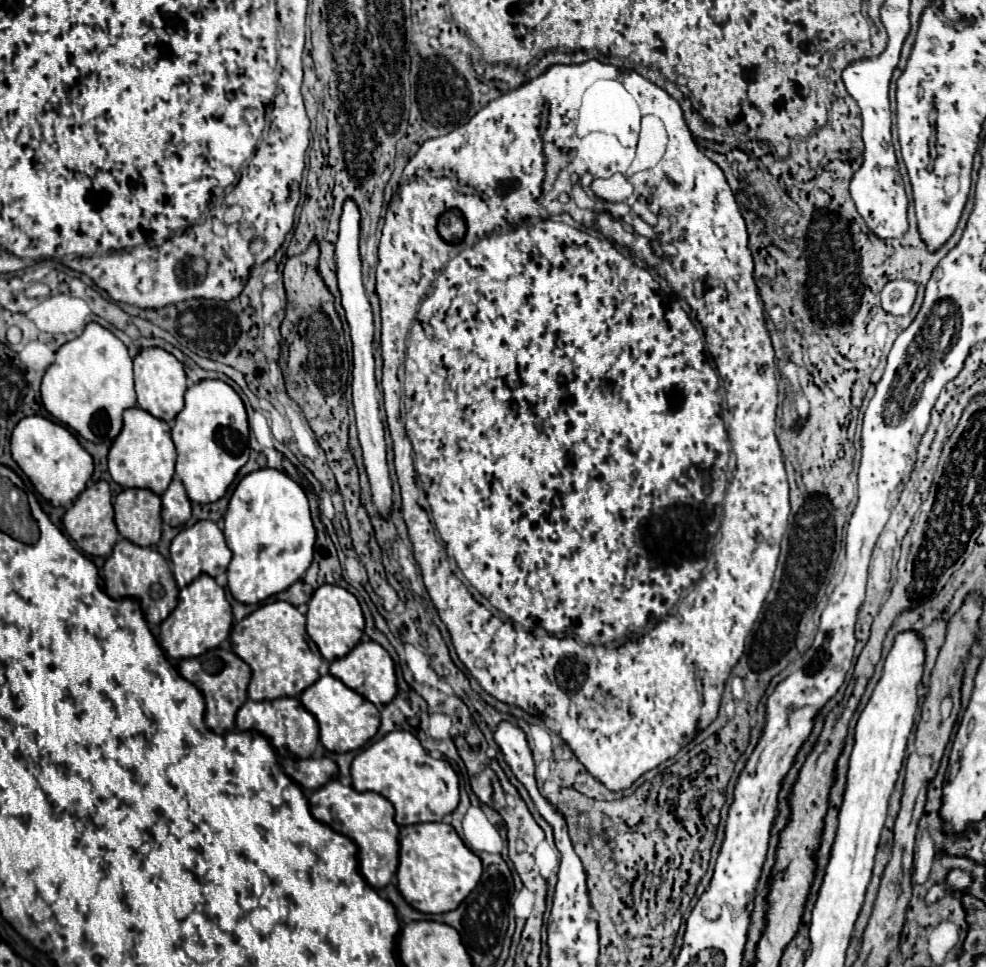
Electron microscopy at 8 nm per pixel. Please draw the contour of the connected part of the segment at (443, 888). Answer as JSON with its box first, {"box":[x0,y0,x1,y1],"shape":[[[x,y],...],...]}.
{"box":[396,822,480,914],"shape":[[[426,822],[400,828],[400,860],[396,880],[398,892],[412,908],[424,914],[450,912],[474,890],[480,874],[480,858],[464,846],[450,824]]]}

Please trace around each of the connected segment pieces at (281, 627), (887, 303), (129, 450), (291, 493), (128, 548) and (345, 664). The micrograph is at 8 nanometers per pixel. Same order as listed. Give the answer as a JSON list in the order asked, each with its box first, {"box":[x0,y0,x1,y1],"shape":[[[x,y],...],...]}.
[{"box":[230,600,322,700],"shape":[[[282,600],[262,604],[244,620],[234,622],[230,630],[230,648],[252,668],[252,680],[248,684],[248,696],[252,700],[274,700],[282,696],[296,698],[320,678],[318,668],[322,656],[318,650],[310,648],[304,626],[304,614]]]},{"box":[882,282,918,316],"shape":[[[888,282],[882,288],[882,308],[894,316],[906,316],[916,300],[918,286],[914,282]]]},{"box":[108,406,176,494],"shape":[[[140,406],[124,410],[124,426],[108,452],[108,472],[122,488],[146,488],[154,494],[164,494],[174,476],[176,448],[170,438],[170,426],[154,418]]]},{"box":[224,468,316,604],"shape":[[[260,468],[244,476],[224,514],[224,538],[232,550],[228,564],[230,594],[242,604],[258,604],[286,590],[304,576],[312,564],[316,530],[312,526],[304,490],[274,468]]]},{"box":[104,540,178,626],"shape":[[[120,540],[112,554],[104,562],[104,590],[110,598],[138,598],[144,610],[144,616],[150,624],[158,626],[170,610],[174,610],[178,600],[178,586],[170,572],[168,562],[164,556],[152,548],[142,548],[130,540]]]},{"box":[330,642,396,704],"shape":[[[360,642],[346,656],[330,662],[330,674],[372,704],[388,704],[396,696],[396,674],[390,654],[376,642]]]}]

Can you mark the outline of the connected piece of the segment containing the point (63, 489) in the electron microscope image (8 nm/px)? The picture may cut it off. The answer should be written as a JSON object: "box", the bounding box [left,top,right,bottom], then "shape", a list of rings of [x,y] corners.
{"box":[10,416,94,506],"shape":[[[44,416],[22,418],[12,432],[10,450],[22,472],[52,506],[70,506],[70,502],[86,488],[86,482],[94,472],[92,456],[80,446],[76,436],[66,426]]]}

